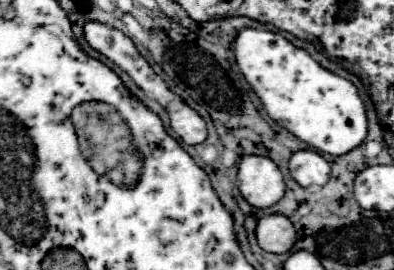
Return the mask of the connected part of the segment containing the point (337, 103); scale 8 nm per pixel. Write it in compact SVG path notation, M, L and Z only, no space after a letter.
M242 29L234 41L236 47L236 61L256 95L262 99L266 113L284 129L294 133L298 139L310 143L312 147L320 149L322 153L330 155L344 155L356 149L366 133L368 133L368 117L366 107L360 99L356 85L328 69L324 69L308 51L292 45L286 37L274 31L256 31L256 29Z

